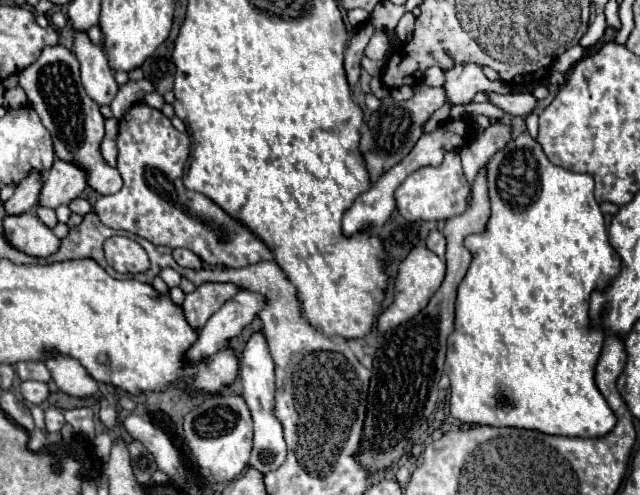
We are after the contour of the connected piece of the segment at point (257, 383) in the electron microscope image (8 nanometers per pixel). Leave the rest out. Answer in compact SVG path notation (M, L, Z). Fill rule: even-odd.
M261 332L253 334L251 340L245 344L241 364L239 364L239 378L243 384L243 398L251 410L253 424L255 424L255 438L253 438L253 450L249 466L255 468L261 474L277 470L285 462L285 440L283 440L283 426L275 416L275 372L273 372L273 360L269 354L269 348L265 344L265 338Z

